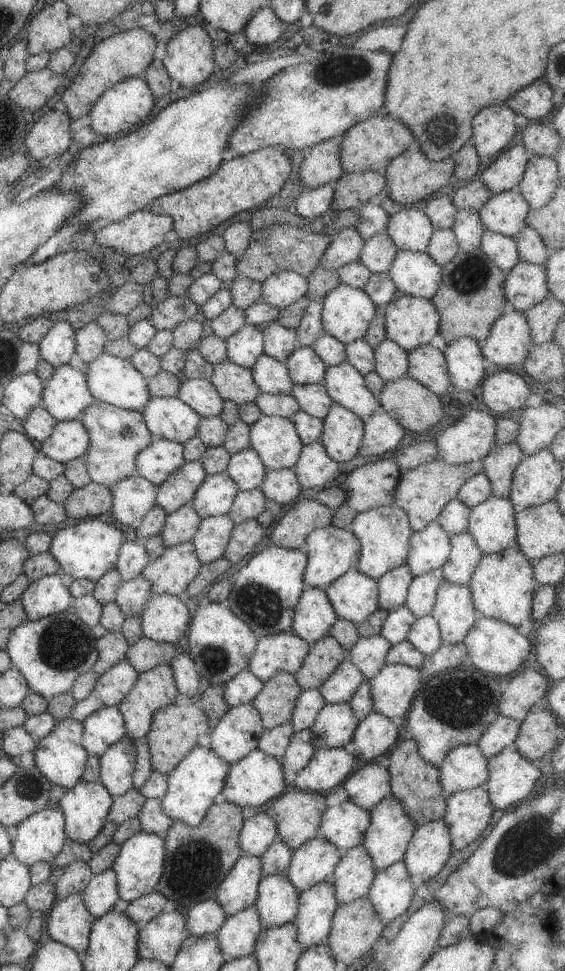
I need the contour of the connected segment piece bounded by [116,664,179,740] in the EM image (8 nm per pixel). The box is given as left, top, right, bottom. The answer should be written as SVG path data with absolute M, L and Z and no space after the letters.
M158 664L139 673L133 686L121 699L121 702L116 704L124 722L125 736L131 740L143 739L144 734L149 730L153 714L160 708L178 700L179 694L174 685L170 665Z

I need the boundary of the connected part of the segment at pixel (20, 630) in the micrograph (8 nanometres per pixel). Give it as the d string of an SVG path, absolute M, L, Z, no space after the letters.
M71 608L63 612L44 616L36 621L25 621L15 627L7 637L4 651L10 660L10 666L15 667L17 672L25 679L28 690L38 694L40 697L50 699L51 697L67 693L73 681L81 673L87 672L97 660L96 638L93 637L91 629L81 622Z

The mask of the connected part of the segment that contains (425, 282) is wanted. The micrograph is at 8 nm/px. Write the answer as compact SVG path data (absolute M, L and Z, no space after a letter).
M397 251L386 270L404 295L430 299L440 281L440 266L423 251Z

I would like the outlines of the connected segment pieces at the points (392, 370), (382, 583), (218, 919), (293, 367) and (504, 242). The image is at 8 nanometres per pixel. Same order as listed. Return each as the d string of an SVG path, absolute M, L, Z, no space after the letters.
M383 339L373 351L374 371L384 383L406 374L407 351L392 340Z
M405 563L382 574L376 580L378 608L391 612L403 605L411 580L413 577Z
M213 898L194 904L183 915L185 930L196 937L216 932L227 917Z
M299 347L284 360L294 385L321 383L326 366L311 347Z
M484 231L478 248L504 273L518 261L516 244L513 238Z

